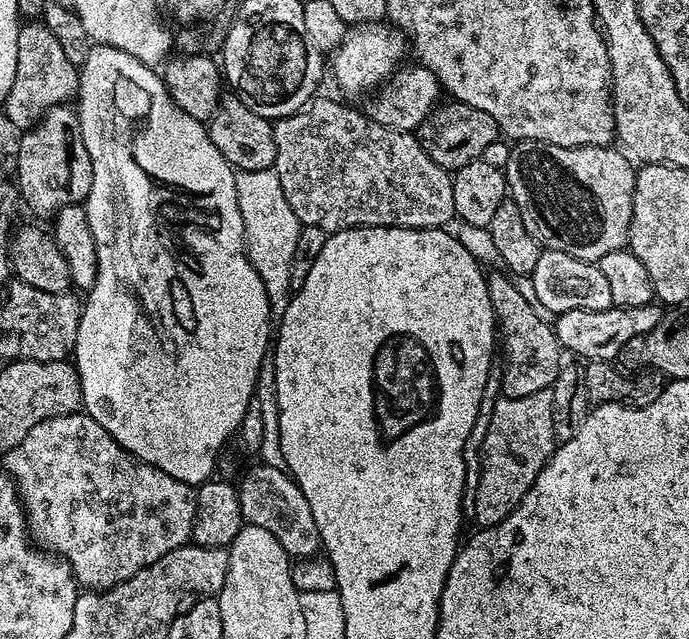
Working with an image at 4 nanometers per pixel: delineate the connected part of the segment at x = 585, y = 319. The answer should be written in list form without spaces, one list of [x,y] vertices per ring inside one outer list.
[[[656,302],[633,308],[613,306],[606,310],[570,310],[561,312],[555,317],[554,327],[560,347],[565,353],[573,352],[574,355],[581,356],[581,361],[584,362],[590,360],[612,362],[632,339],[635,341],[644,337],[647,332],[662,323],[660,311],[662,311],[661,305]]]

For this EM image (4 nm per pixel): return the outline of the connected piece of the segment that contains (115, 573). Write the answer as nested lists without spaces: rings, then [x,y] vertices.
[[[83,410],[71,412],[65,416],[46,418],[46,422],[38,422],[38,426],[34,426],[34,430],[30,430],[30,434],[26,434],[26,438],[22,438],[22,442],[18,442],[18,446],[14,446],[14,450],[10,450],[2,457],[2,468],[12,477],[16,489],[20,492],[20,501],[24,504],[24,518],[32,543],[37,548],[55,554],[60,560],[67,563],[81,589],[103,590],[118,586],[130,578],[134,578],[136,572],[158,562],[158,558],[162,558],[170,550],[183,548],[191,539],[192,526],[196,517],[196,494],[193,485],[178,482],[178,478],[170,478],[170,474],[158,470],[154,466],[139,463],[135,456],[129,454],[109,432],[102,430],[102,426],[98,426],[98,422],[94,422],[94,418]]]

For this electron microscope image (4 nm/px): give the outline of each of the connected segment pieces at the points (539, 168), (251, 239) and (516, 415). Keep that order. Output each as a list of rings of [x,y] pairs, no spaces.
[[[518,140],[511,145],[511,150],[512,153],[508,159],[508,165],[503,168],[504,176],[508,179],[508,196],[518,206],[518,210],[522,214],[522,222],[526,222],[526,230],[539,242],[541,249],[562,250],[579,260],[599,262],[606,254],[619,252],[627,245],[630,218],[634,210],[637,169],[635,167],[632,168],[633,161],[619,147],[582,146],[581,148],[563,148],[553,144],[544,144],[541,140]]]
[[[272,168],[237,171],[236,193],[238,210],[242,210],[244,223],[244,250],[254,270],[258,270],[262,286],[266,286],[273,317],[279,318],[284,315],[292,299],[290,264],[293,262],[295,247],[298,246],[298,234],[302,227],[300,219],[290,209],[290,202],[286,201],[286,194],[282,191],[282,182],[278,181],[278,174]]]
[[[551,388],[526,394],[526,398],[496,401],[490,430],[480,452],[481,480],[474,499],[473,517],[480,528],[489,528],[510,515],[526,498],[534,478],[546,466],[558,447],[554,434],[554,394]]]

